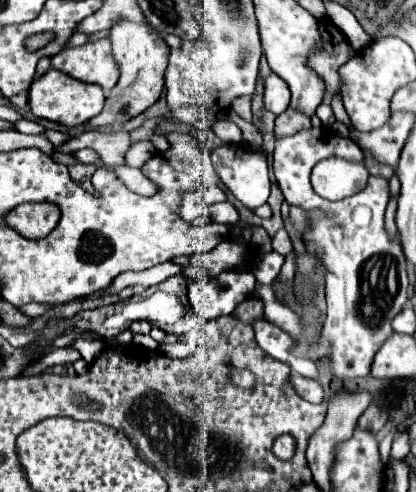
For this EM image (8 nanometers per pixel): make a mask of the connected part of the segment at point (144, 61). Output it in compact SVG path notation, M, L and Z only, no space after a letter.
M120 20L110 28L110 38L112 38L112 52L120 66L120 80L106 96L104 110L90 120L92 128L122 124L132 116L138 116L158 100L164 88L164 68L168 68L170 48L152 26L144 22Z

